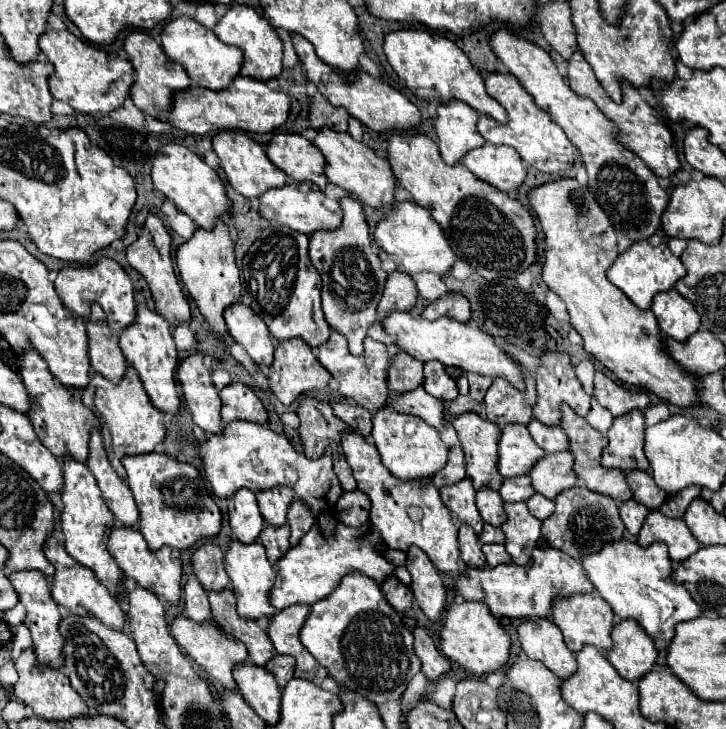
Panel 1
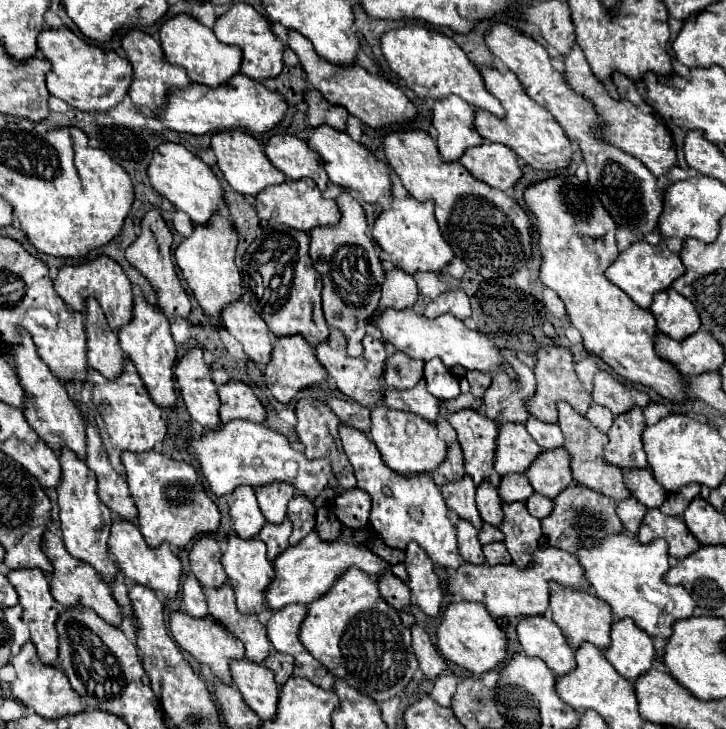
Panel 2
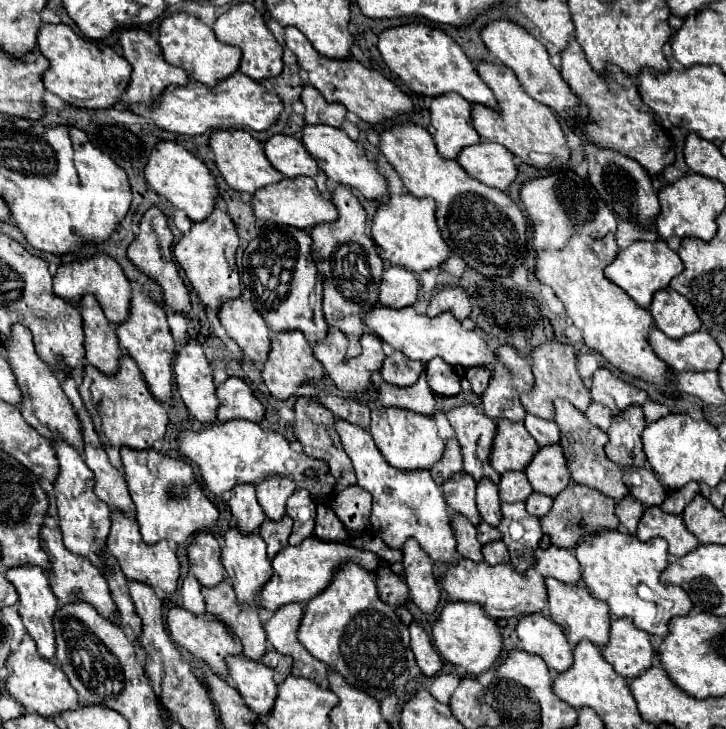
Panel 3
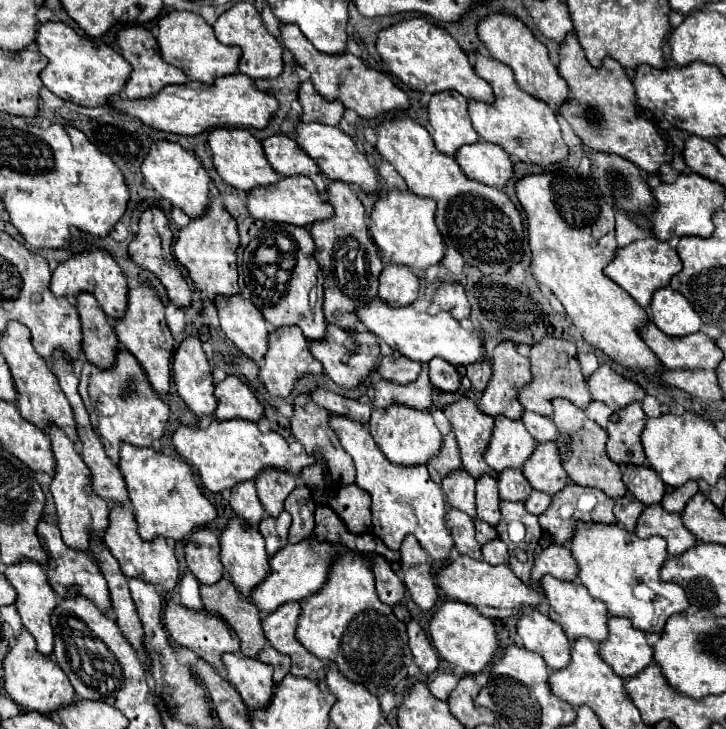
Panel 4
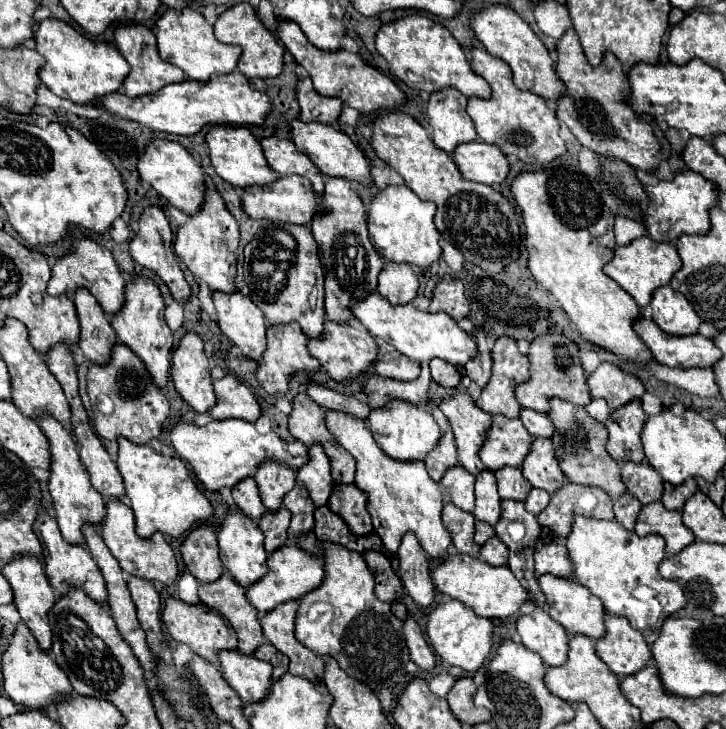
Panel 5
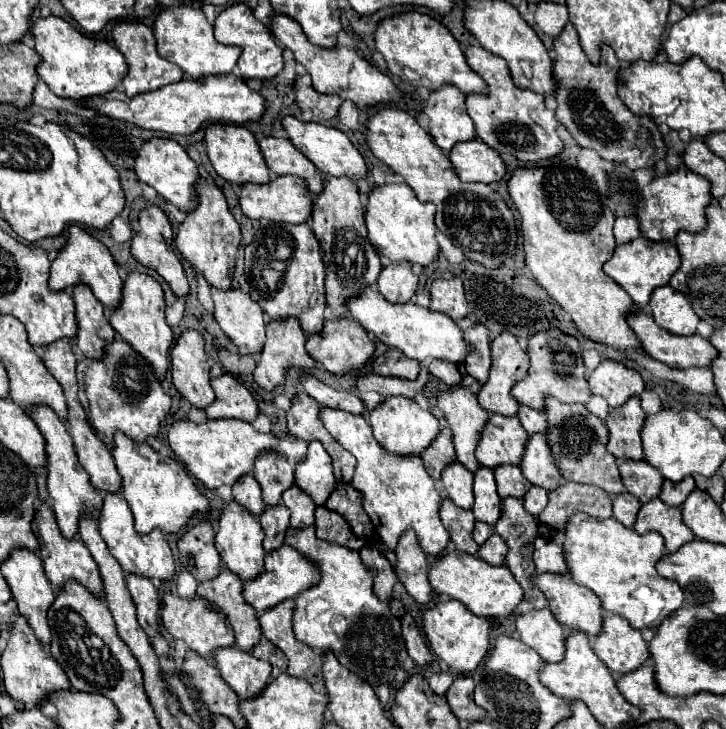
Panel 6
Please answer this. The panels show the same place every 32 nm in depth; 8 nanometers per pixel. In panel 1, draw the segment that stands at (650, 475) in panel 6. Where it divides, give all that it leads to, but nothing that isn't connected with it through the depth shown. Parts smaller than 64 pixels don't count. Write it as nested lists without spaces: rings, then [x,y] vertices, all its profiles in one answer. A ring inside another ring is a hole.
[[[646,470],[626,472],[626,482],[634,494],[634,500],[646,504],[650,510],[656,510],[668,498],[668,494],[656,486],[656,482]]]

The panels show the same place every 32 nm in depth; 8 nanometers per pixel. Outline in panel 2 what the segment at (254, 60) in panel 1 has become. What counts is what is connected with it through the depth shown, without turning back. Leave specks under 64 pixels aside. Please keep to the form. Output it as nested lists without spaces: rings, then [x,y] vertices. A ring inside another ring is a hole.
[[[234,4],[226,14],[222,14],[216,24],[214,24],[214,34],[220,42],[224,44],[234,44],[242,48],[242,66],[240,72],[254,78],[254,80],[266,80],[266,78],[276,78],[282,72],[282,42],[276,40],[276,36],[272,34],[270,22],[256,12],[250,4]]]

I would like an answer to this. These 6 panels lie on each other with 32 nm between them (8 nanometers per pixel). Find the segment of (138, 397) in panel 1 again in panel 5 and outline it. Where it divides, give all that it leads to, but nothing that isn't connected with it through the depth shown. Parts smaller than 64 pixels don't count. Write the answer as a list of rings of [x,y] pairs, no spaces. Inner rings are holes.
[[[116,342],[112,346],[110,360],[106,364],[94,364],[86,362],[88,372],[86,372],[86,390],[92,402],[92,426],[98,432],[102,443],[112,458],[116,456],[116,436],[124,436],[130,442],[136,444],[148,444],[152,438],[158,438],[162,430],[162,422],[168,418],[170,412],[170,402],[166,394],[152,382],[152,376],[148,374],[146,364],[122,342]],[[108,396],[114,402],[114,412],[112,414],[102,414],[98,410],[98,398]],[[106,443],[106,444],[105,444]],[[107,443],[112,446],[107,446]]]

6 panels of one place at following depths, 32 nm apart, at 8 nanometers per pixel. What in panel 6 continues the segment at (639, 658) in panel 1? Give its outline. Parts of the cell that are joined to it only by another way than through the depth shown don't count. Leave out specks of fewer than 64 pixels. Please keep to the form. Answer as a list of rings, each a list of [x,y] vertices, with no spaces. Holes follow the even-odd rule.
[[[616,614],[604,616],[600,634],[592,638],[592,650],[612,672],[618,674],[640,668],[650,656],[640,630],[632,628]]]

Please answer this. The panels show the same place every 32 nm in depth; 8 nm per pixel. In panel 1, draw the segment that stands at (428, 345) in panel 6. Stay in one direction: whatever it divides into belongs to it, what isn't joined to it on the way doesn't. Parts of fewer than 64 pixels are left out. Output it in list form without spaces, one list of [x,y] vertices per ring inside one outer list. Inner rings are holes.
[[[388,312],[388,316],[380,322],[384,332],[396,338],[396,346],[418,358],[422,362],[440,360],[444,366],[458,366],[466,372],[478,372],[484,376],[504,376],[516,388],[524,390],[524,380],[520,370],[514,366],[512,356],[508,356],[502,348],[494,344],[494,338],[478,328],[470,328],[464,322],[452,320],[448,316],[440,316],[436,320],[424,320],[424,316],[412,316],[410,312]]]

